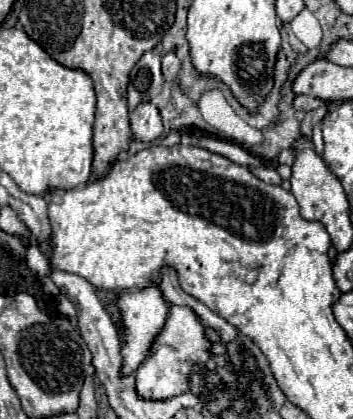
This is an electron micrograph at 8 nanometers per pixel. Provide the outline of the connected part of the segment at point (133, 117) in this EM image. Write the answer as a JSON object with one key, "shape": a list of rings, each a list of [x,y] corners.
{"shape":[[[151,102],[139,104],[139,106],[129,114],[129,120],[131,120],[133,136],[135,136],[137,140],[153,142],[153,140],[157,140],[157,138],[161,136],[161,132],[163,132],[163,124],[161,124],[159,110],[157,110],[157,106],[153,106]]]}

